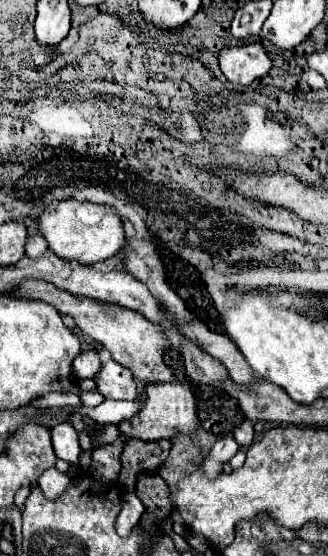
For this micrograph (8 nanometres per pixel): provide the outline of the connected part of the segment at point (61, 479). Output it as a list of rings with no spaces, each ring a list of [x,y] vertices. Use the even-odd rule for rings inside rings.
[[[51,467],[51,469],[47,469],[47,471],[41,473],[39,487],[41,487],[41,491],[45,493],[47,499],[57,499],[65,491],[65,487],[69,485],[69,481],[71,481],[69,475],[65,475],[65,473],[57,471],[55,467]]]

